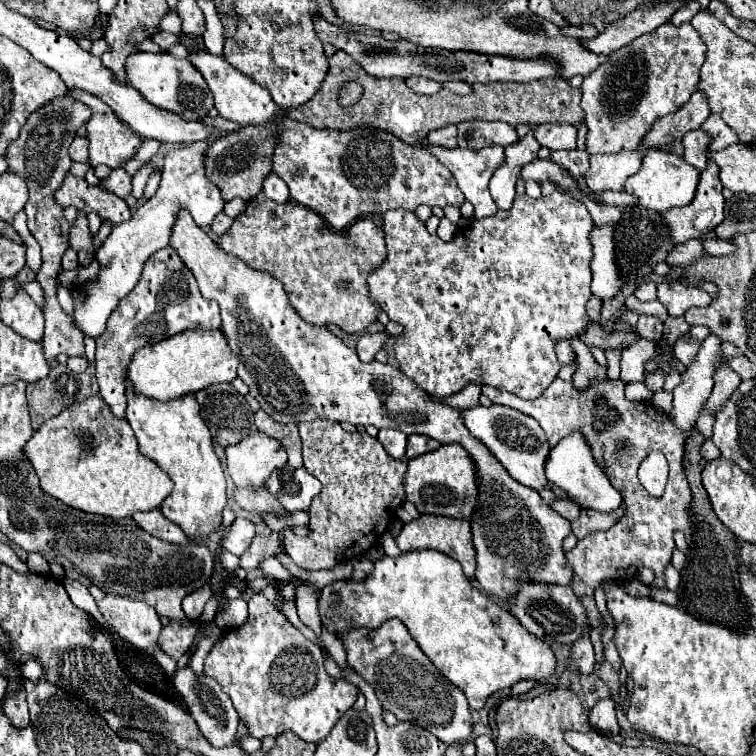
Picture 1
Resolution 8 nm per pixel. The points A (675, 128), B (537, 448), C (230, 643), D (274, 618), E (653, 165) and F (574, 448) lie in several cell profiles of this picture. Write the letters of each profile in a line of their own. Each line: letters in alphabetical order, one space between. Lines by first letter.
A
B
C D
E
F

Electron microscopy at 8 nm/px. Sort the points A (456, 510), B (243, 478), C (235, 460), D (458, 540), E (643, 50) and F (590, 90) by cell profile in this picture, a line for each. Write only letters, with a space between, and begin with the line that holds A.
A
B C
D
E F

